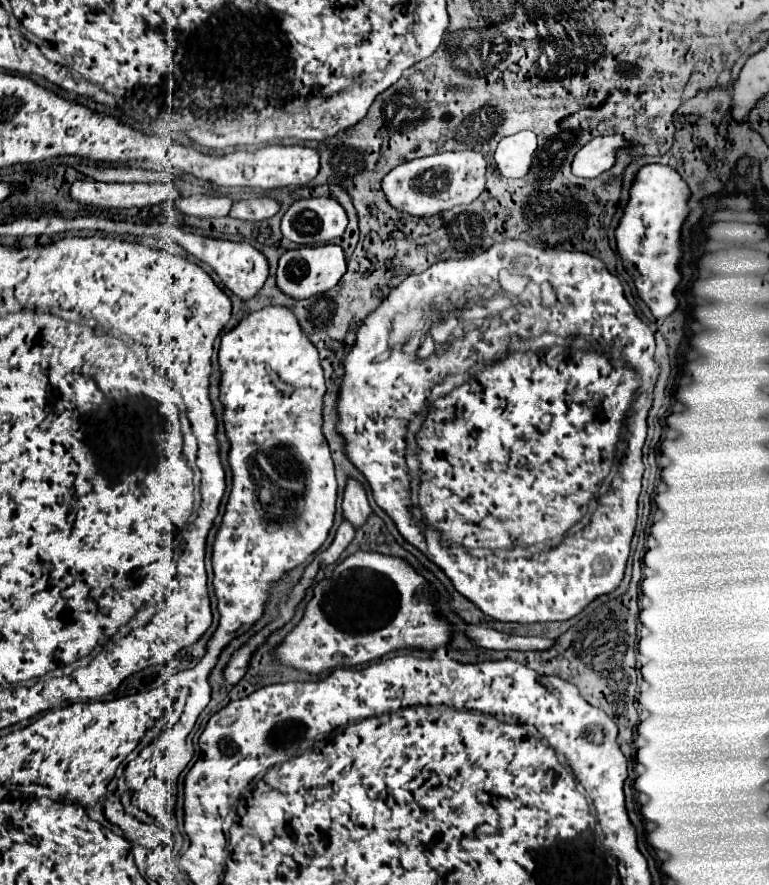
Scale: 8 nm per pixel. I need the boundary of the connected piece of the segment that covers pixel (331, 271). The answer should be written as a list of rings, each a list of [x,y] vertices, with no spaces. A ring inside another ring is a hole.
[[[326,244],[316,248],[298,248],[298,250],[288,250],[282,254],[278,264],[276,284],[278,288],[282,288],[284,294],[302,300],[302,298],[310,298],[314,294],[322,294],[334,288],[344,272],[346,272],[346,258],[340,246]]]

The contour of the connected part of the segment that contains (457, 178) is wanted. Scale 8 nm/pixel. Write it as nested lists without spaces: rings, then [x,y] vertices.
[[[442,152],[396,166],[384,176],[382,190],[396,210],[408,212],[412,216],[432,216],[454,206],[474,202],[484,190],[484,172],[486,160],[480,152]]]

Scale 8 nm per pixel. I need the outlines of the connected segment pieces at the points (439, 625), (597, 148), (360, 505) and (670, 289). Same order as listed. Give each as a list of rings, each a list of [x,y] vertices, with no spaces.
[[[356,552],[334,566],[334,578],[316,582],[314,598],[308,602],[302,622],[286,636],[284,644],[274,654],[288,668],[318,674],[336,666],[356,666],[378,660],[398,648],[434,650],[446,646],[448,642],[450,626],[444,618],[434,614],[434,606],[430,604],[430,596],[426,594],[426,582],[420,574],[414,572],[408,562],[376,552]]]
[[[618,134],[598,136],[590,140],[582,150],[576,152],[574,162],[572,162],[572,172],[580,178],[596,178],[614,166],[618,150],[626,150],[634,144],[636,142],[626,140]]]
[[[348,480],[346,490],[344,490],[344,518],[354,526],[354,530],[362,528],[370,516],[370,504],[366,500],[364,488],[356,480]]]
[[[662,164],[644,166],[632,184],[630,202],[616,230],[618,252],[626,264],[628,274],[634,278],[640,298],[650,306],[656,318],[666,318],[678,308],[676,288],[682,280],[682,224],[690,214],[688,208],[690,188],[676,170]]]

